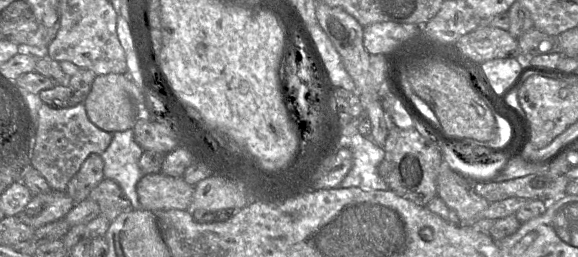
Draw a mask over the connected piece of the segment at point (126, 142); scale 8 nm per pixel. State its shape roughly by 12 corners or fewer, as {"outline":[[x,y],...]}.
{"outline":[[133,129],[112,133],[101,154],[104,177],[115,181],[134,210],[144,150]]}

